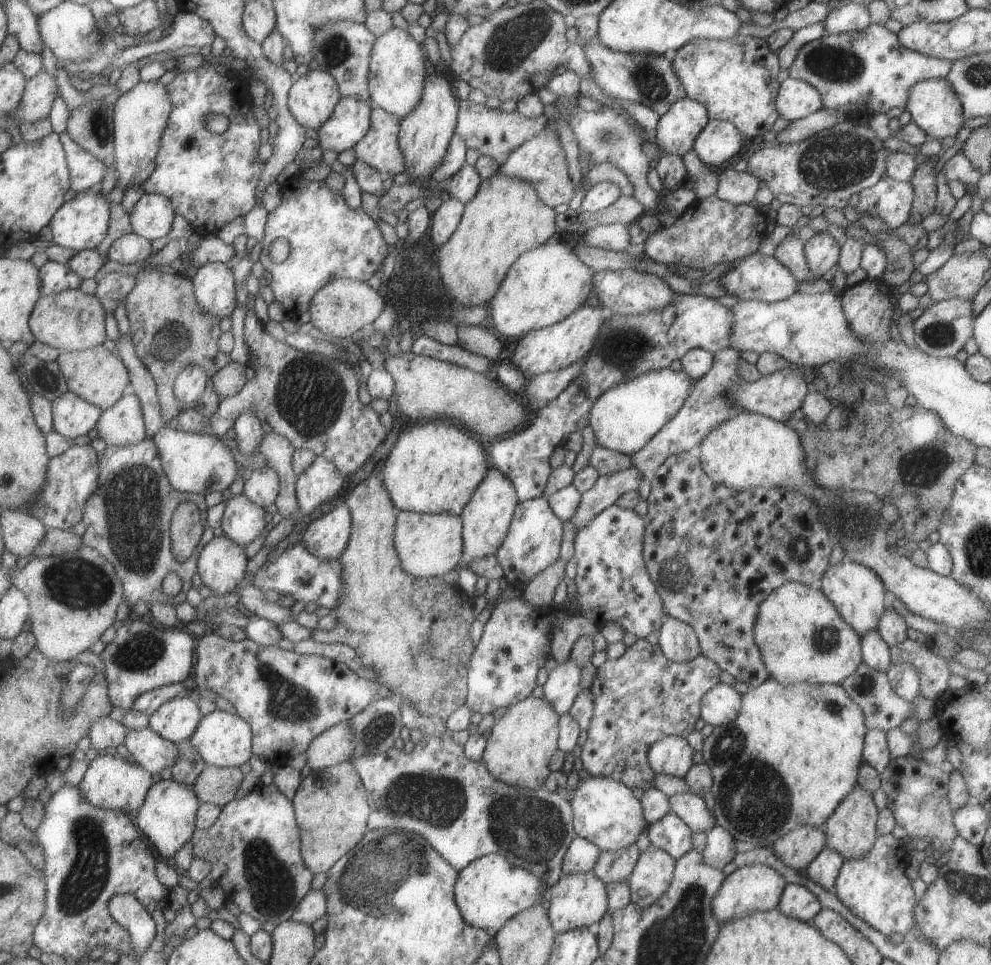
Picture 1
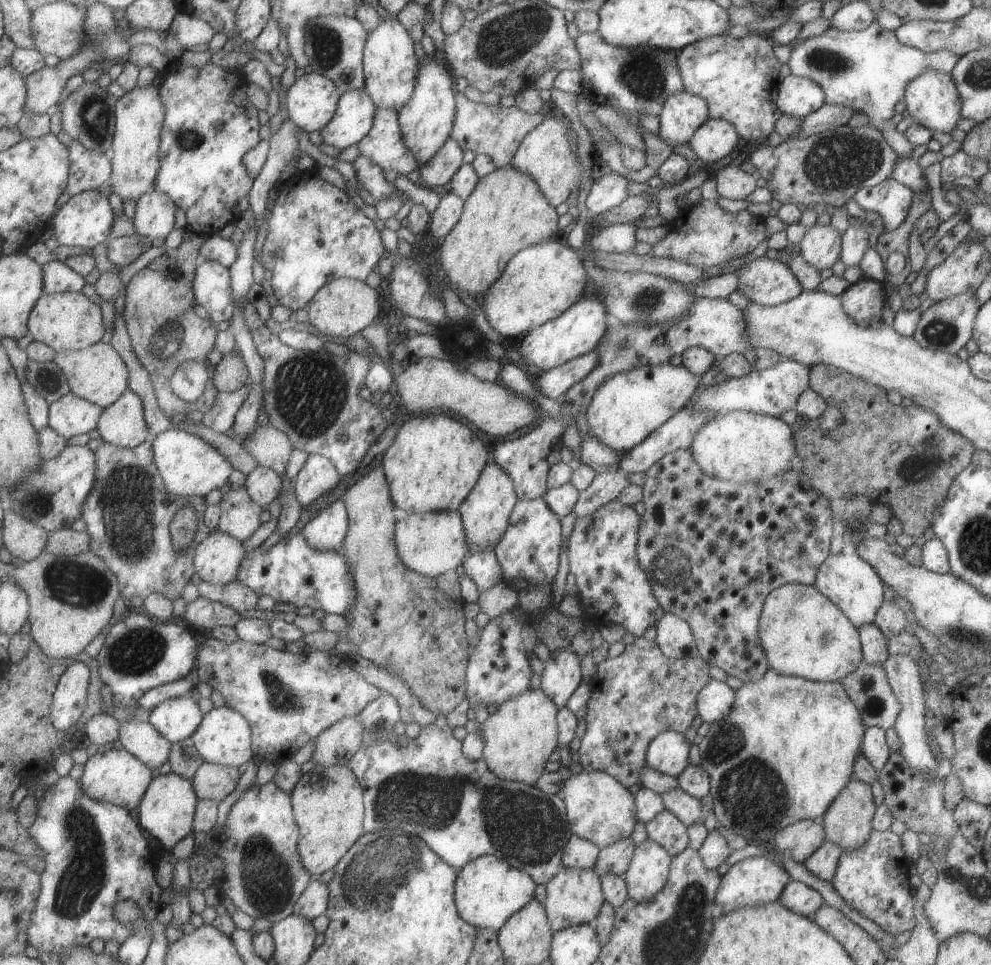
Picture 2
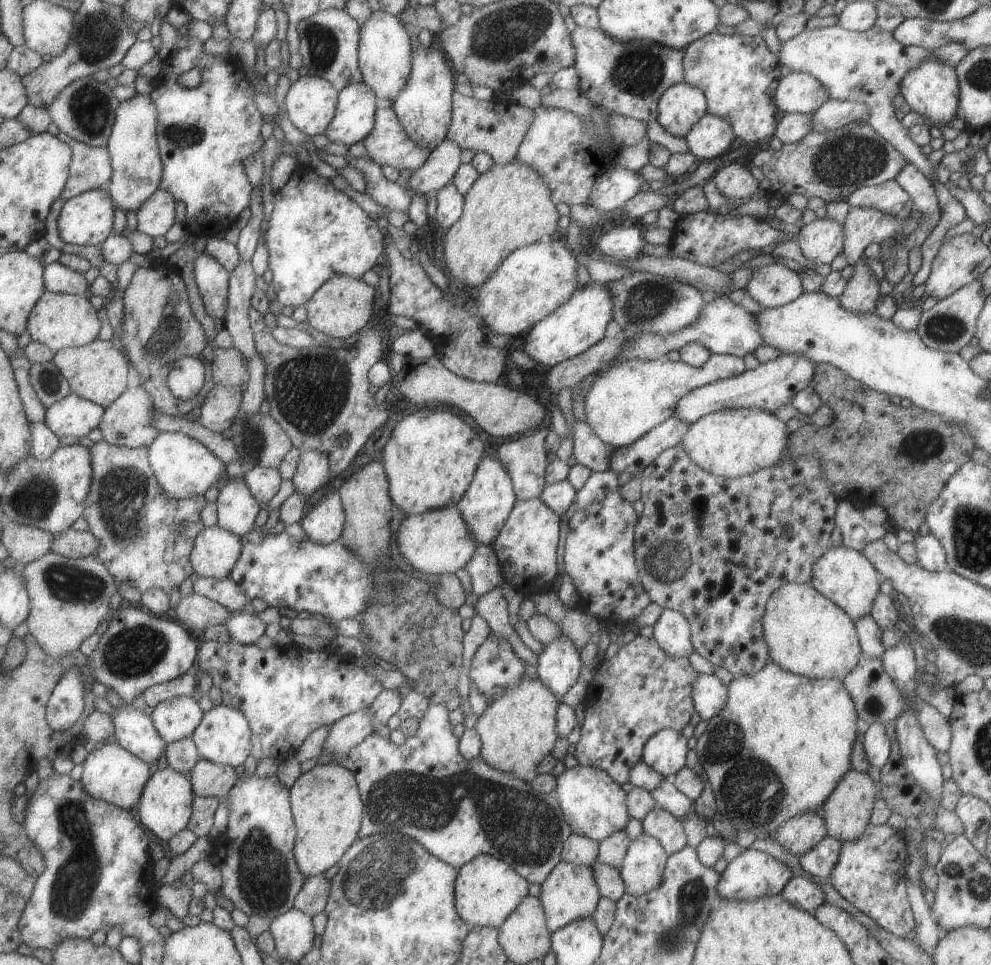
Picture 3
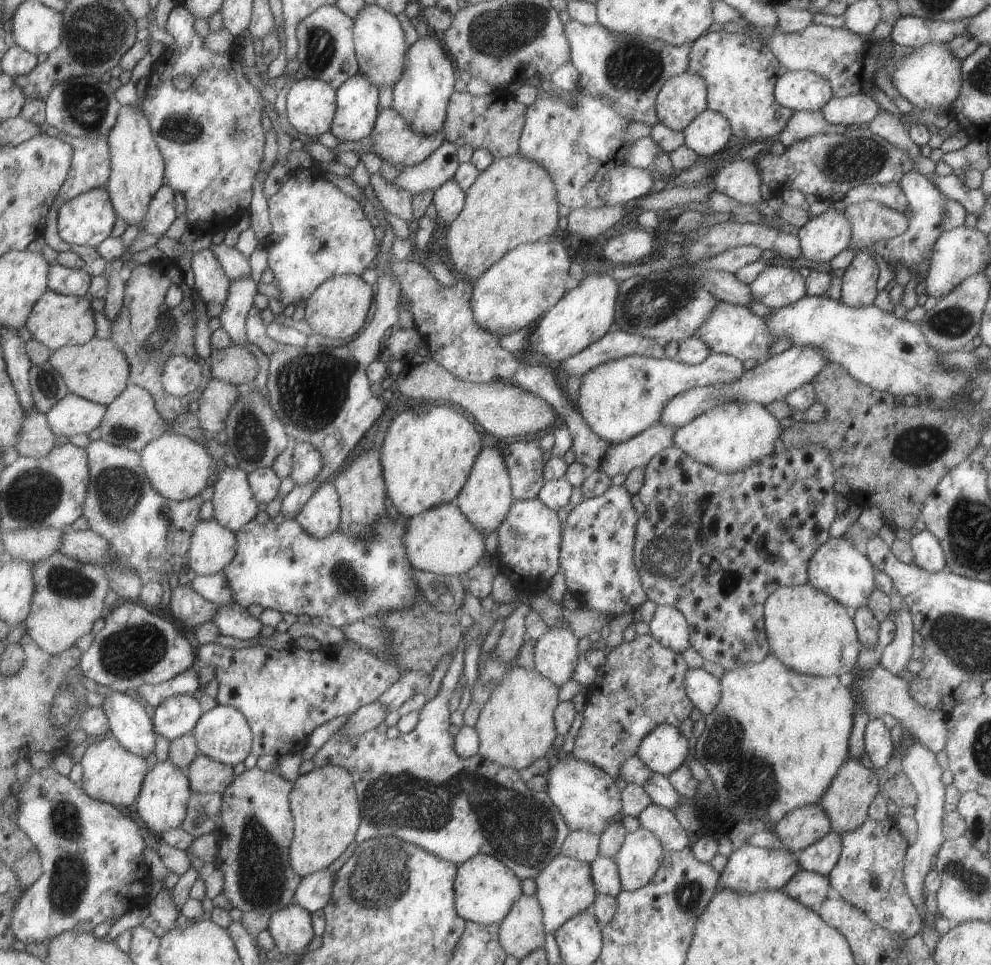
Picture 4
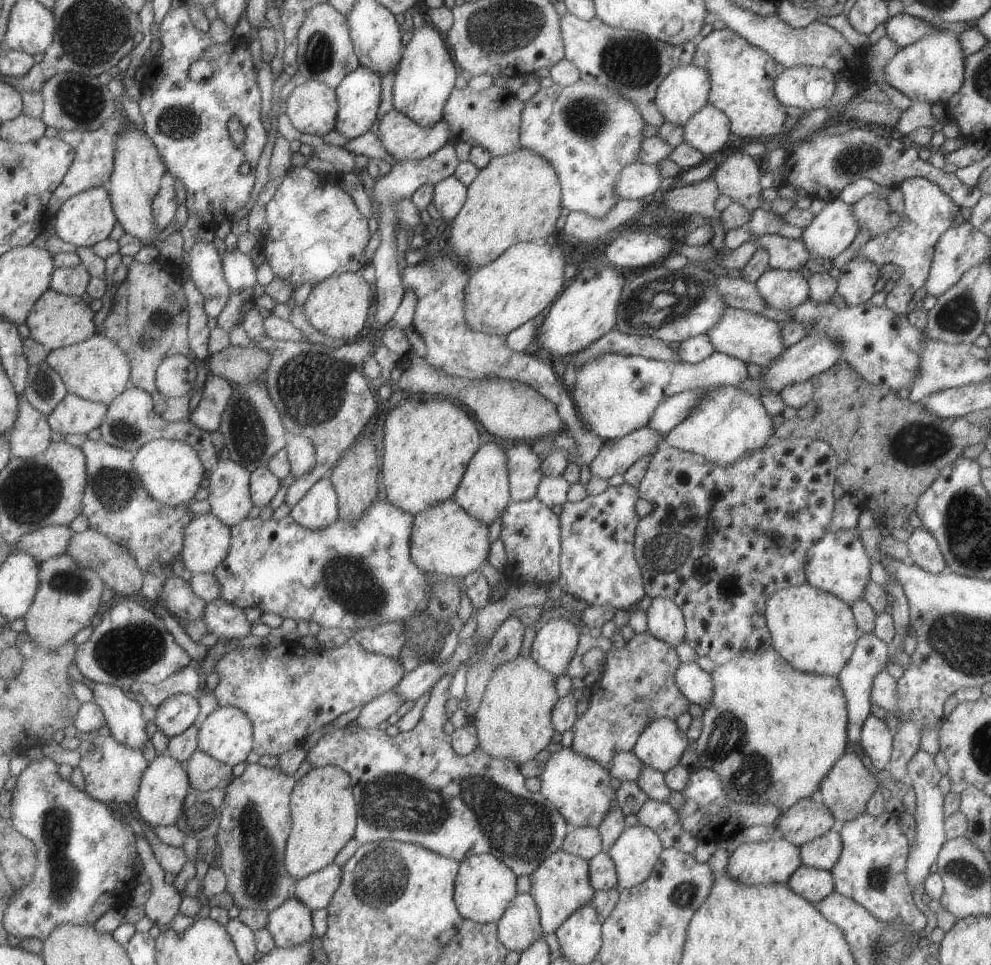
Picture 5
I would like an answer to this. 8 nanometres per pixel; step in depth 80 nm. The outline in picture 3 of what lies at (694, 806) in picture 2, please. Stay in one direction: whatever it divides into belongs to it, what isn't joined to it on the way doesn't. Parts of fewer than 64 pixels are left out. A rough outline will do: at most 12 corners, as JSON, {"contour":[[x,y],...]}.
{"contour":[[671,779],[650,793],[659,808],[680,821],[694,812],[694,801]]}

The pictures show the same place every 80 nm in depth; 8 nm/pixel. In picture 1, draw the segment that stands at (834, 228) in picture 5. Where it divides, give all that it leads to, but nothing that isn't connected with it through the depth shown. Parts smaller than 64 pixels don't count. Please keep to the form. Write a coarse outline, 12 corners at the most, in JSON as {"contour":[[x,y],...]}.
{"contour":[[826,231],[804,243],[815,277],[836,266],[837,241]]}

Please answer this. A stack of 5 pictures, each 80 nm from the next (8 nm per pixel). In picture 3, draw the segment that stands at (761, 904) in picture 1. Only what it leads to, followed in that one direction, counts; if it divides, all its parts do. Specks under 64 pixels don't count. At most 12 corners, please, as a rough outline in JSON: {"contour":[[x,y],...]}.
{"contour":[[747,848],[720,874],[719,898],[779,895],[793,876],[769,854]]}

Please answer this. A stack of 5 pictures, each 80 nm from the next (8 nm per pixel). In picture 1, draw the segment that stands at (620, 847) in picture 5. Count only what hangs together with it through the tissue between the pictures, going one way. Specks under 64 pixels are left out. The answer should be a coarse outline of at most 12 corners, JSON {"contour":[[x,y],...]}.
{"contour":[[650,845],[625,881],[630,902],[651,906],[669,888],[674,860]]}

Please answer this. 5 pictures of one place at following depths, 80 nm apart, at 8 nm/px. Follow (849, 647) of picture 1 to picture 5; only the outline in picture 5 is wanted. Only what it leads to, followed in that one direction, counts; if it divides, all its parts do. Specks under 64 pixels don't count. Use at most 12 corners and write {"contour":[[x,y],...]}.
{"contour":[[809,583],[765,601],[771,648],[833,675],[860,635],[849,605]]}

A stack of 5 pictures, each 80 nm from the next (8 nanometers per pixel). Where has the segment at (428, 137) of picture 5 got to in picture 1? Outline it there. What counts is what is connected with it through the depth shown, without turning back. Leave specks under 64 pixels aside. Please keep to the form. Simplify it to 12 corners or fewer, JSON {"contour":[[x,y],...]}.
{"contour":[[371,104],[356,160],[381,176],[404,170],[398,118]]}

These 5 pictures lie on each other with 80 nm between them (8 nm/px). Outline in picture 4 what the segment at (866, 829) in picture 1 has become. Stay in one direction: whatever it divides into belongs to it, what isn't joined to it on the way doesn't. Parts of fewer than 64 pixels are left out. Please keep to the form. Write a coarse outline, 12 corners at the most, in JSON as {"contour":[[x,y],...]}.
{"contour":[[847,758],[817,805],[841,836],[868,818],[875,773]]}

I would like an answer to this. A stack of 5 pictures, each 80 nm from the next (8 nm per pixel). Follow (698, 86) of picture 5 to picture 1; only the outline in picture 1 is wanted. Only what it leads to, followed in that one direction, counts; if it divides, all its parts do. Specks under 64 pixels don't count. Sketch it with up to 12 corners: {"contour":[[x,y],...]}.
{"contour":[[689,97],[658,117],[656,143],[665,155],[685,156],[709,122]]}

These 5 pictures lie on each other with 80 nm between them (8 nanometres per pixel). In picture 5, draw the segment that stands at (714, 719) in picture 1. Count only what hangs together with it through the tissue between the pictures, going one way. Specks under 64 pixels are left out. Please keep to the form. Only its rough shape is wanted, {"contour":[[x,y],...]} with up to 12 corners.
{"contour":[[680,662],[674,681],[702,710],[713,694],[711,675]]}

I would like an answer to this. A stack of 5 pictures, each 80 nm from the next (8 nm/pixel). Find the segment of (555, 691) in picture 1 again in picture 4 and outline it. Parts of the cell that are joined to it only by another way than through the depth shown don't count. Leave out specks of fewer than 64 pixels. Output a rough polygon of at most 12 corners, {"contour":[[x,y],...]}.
{"contour":[[566,626],[533,642],[534,669],[559,688],[572,678],[579,641]]}

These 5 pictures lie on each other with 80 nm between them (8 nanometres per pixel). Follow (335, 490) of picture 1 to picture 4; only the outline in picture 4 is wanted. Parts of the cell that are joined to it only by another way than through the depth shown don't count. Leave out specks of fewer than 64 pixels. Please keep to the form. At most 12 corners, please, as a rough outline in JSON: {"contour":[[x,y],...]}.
{"contour":[[292,442],[295,485],[306,485],[324,468],[309,443]]}

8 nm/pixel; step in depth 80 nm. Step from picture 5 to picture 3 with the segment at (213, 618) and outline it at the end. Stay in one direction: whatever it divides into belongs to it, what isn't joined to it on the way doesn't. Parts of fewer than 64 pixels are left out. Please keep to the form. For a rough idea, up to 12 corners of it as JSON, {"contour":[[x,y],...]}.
{"contour":[[250,609],[232,612],[225,626],[233,638],[253,644],[268,624]]}

